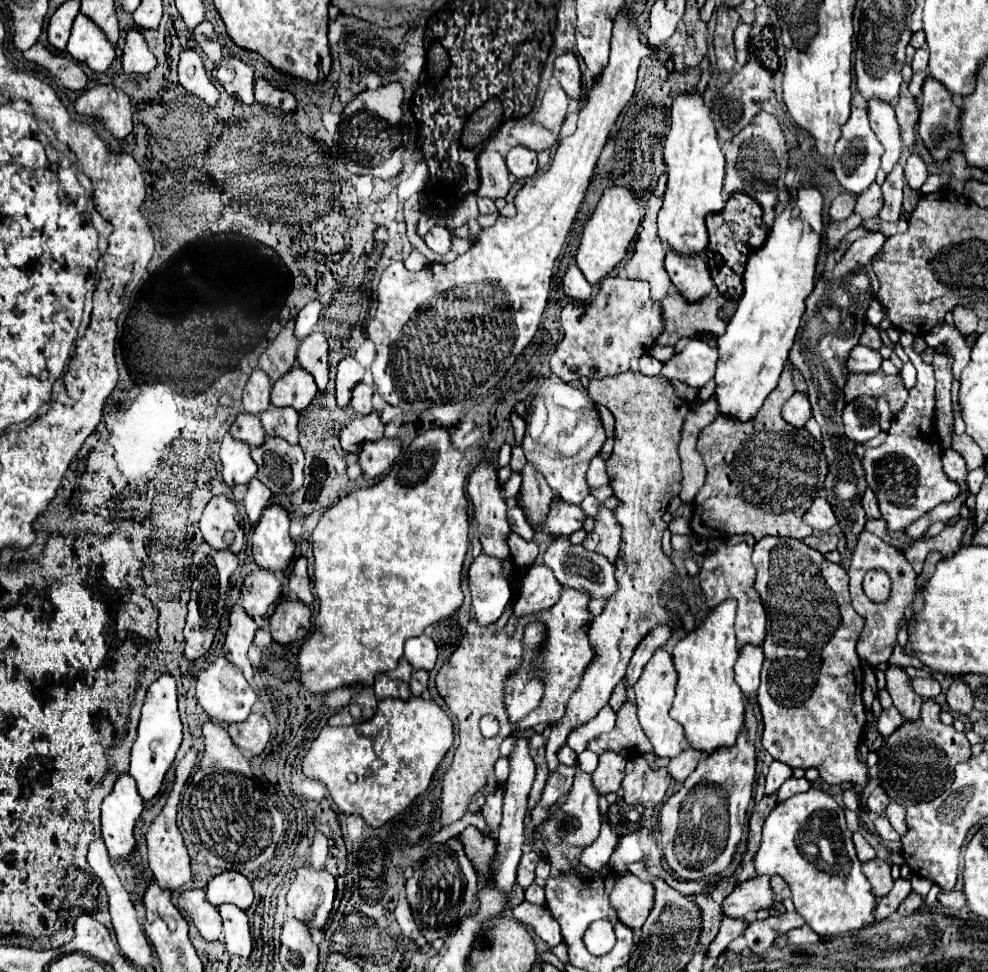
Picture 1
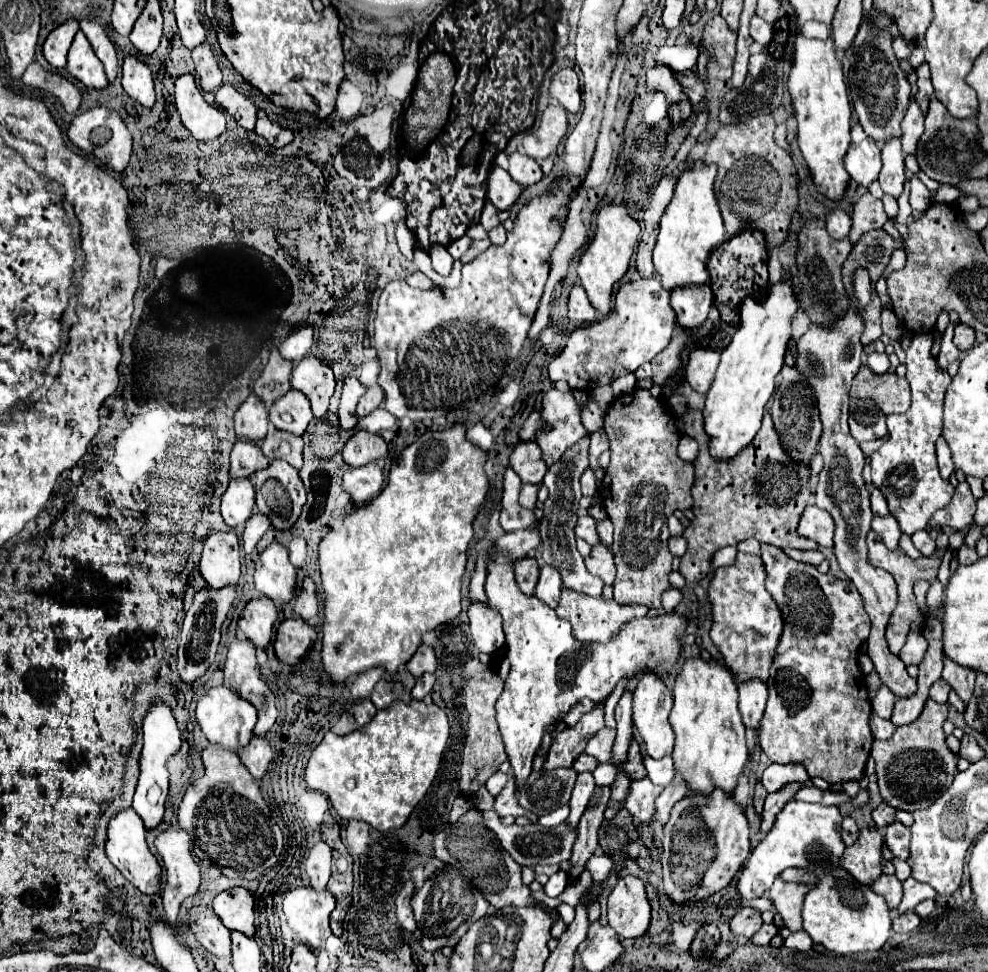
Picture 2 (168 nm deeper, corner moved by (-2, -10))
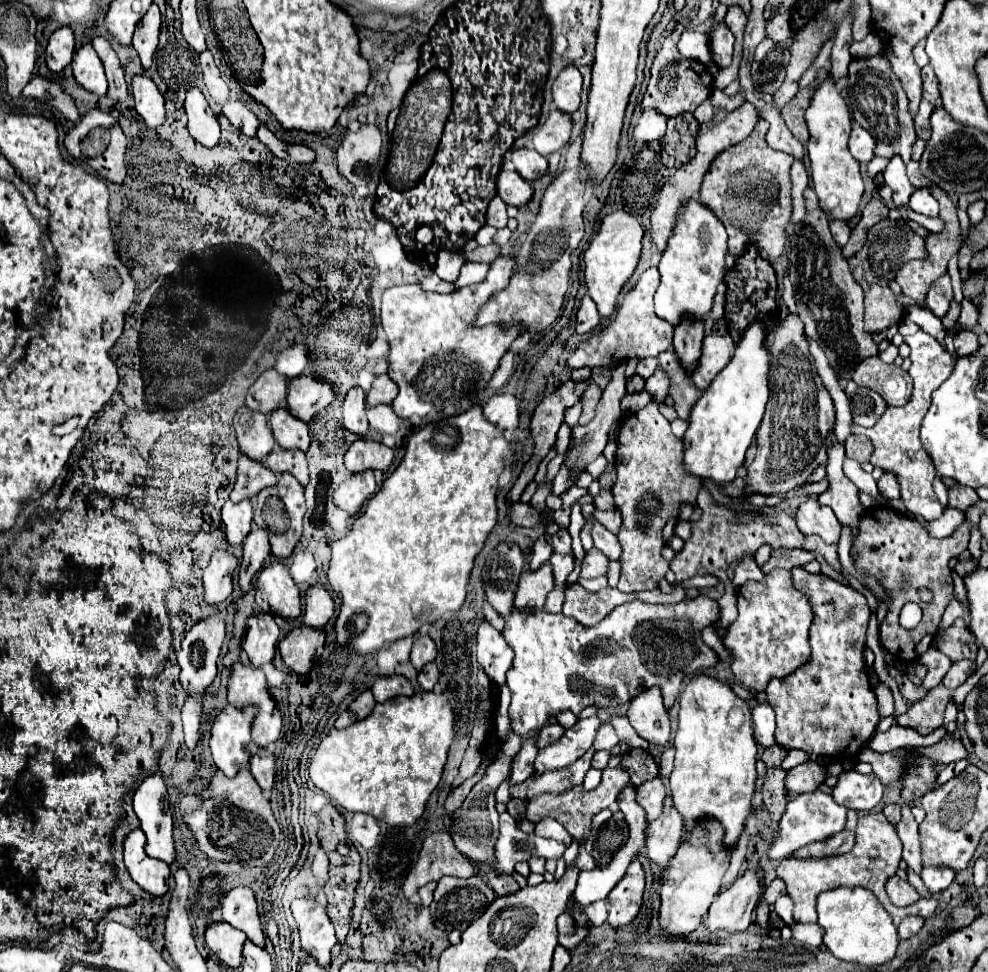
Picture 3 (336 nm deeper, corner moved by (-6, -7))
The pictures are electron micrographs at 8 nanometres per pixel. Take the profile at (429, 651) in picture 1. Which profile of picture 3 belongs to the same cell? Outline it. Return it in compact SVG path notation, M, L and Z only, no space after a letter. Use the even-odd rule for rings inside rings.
M418 635L414 637L414 647L412 647L412 655L410 661L414 665L416 671L420 671L426 663L436 659L436 645L428 635Z

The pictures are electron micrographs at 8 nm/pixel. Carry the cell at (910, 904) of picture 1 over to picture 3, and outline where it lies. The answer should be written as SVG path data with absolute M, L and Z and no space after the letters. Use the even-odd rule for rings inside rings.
M904 917L898 925L898 933L902 939L910 939L912 935L916 935L924 925L922 917Z

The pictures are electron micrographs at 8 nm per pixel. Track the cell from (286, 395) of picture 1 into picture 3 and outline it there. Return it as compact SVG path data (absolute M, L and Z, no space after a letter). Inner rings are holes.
M280 407L278 411L274 411L274 415L270 415L270 427L272 427L272 435L274 435L276 443L282 449L308 451L308 445L310 445L308 425L294 419L286 411L286 407Z

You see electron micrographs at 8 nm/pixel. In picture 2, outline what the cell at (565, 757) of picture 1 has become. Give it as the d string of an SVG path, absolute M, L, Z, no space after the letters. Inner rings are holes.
M580 754L580 756L574 760L574 764L572 764L572 768L574 768L576 772L592 772L596 766L598 766L598 764L596 764L594 758L590 758L588 754Z

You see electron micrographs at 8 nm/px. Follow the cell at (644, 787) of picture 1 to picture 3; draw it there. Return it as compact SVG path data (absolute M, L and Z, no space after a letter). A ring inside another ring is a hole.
M658 777L652 779L652 781L642 783L636 789L636 801L644 809L648 823L654 821L654 819L658 819L662 815L664 797L666 797L666 789L664 789L664 785L662 785L662 781Z

